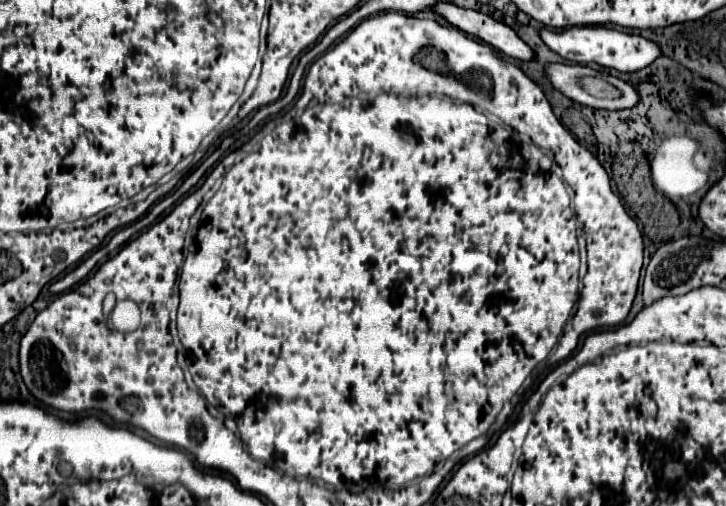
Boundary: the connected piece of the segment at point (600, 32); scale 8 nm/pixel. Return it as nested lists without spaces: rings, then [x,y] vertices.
[[[570,27],[562,31],[542,29],[540,35],[554,53],[558,53],[560,57],[572,63],[582,63],[582,65],[598,63],[602,67],[616,69],[620,73],[634,73],[638,69],[644,69],[646,65],[652,65],[652,61],[656,61],[662,53],[660,45],[656,45],[650,39],[644,39],[642,35],[630,35],[606,27]]]

